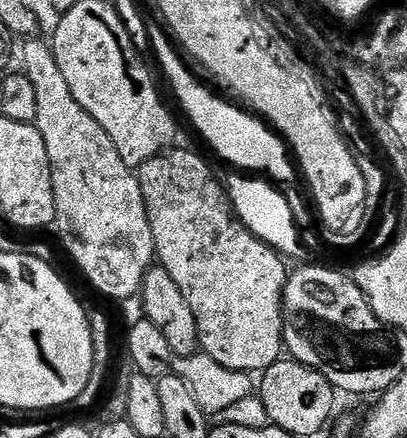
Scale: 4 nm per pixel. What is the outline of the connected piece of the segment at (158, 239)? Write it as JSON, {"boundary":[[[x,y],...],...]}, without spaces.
{"boundary":[[[173,149],[159,153],[136,169],[152,227],[154,252],[160,261],[162,257],[161,264],[168,275],[176,279],[176,287],[184,291],[184,299],[188,299],[188,307],[192,307],[192,315],[196,315],[201,352],[226,368],[245,370],[251,375],[265,371],[284,353],[282,291],[288,276],[287,262],[277,249],[265,245],[239,219],[230,204],[225,184],[220,177],[218,181],[204,158],[186,149]]]}

